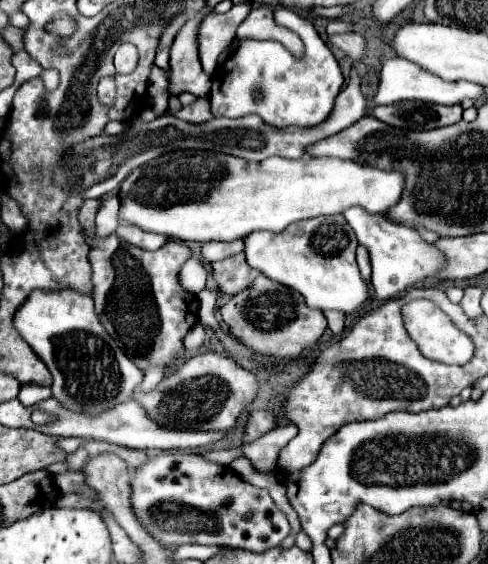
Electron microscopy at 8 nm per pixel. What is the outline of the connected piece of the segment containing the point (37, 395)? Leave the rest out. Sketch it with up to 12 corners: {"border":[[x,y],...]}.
{"border":[[22,385],[18,394],[27,407],[52,396],[50,387]]}

